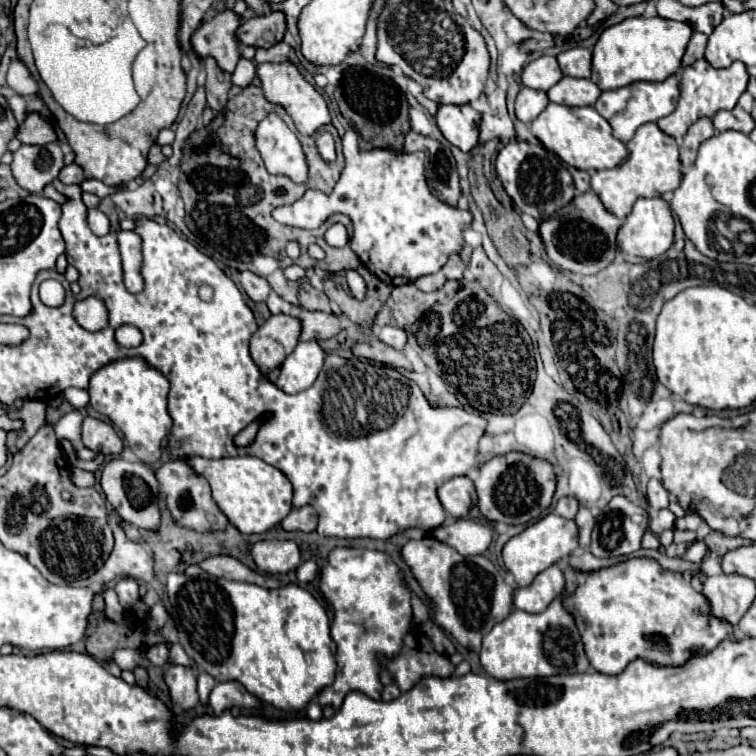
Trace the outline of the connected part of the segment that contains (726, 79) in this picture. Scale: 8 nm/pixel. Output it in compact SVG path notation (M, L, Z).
M699 59L693 65L687 65L681 71L681 79L679 79L681 97L679 97L677 109L671 115L661 117L657 121L659 129L675 139L681 139L699 117L713 117L719 109L733 109L739 97L745 93L747 81L749 81L749 73L741 61L735 61L725 69L715 69L705 59Z

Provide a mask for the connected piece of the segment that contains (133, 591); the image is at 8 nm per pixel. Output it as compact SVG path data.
M123 578L115 587L121 605L125 609L130 609L135 602L140 599L139 586L134 579Z

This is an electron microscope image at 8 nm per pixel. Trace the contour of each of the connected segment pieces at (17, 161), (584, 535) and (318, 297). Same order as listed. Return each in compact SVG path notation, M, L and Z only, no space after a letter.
M47 143L45 147L39 147L39 145L21 145L13 153L13 163L11 163L13 177L29 193L41 193L43 187L49 185L59 175L61 169L63 169L63 151L61 151L61 147L57 143Z
M581 507L581 511L577 513L577 519L575 519L577 527L579 527L579 545L581 547L587 547L591 543L591 531L593 531L593 515L589 513L587 507Z
M301 281L299 285L299 303L305 309L317 309L317 311L331 311L329 299L323 291L317 291L309 281Z

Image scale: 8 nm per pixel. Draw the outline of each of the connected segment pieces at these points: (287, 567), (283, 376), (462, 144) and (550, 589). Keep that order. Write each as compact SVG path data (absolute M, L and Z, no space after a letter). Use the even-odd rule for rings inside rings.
M257 541L251 549L251 557L263 573L287 573L299 565L299 547L295 541Z
M301 341L295 351L283 361L277 387L285 393L299 393L313 385L325 361L325 351L317 341Z
M439 105L435 117L445 139L463 153L469 153L479 145L481 113L471 105Z
M555 563L543 573L539 573L529 587L517 589L517 593L513 595L513 603L521 611L537 613L543 611L559 593L563 593L563 589L565 589L565 575L559 563Z

